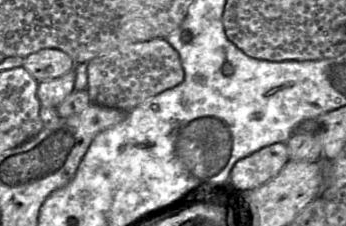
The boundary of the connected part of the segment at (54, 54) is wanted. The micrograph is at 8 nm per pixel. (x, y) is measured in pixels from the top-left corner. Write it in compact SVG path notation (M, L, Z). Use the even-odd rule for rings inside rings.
M41 49L24 58L22 67L37 81L56 79L71 69L75 62L59 49Z

